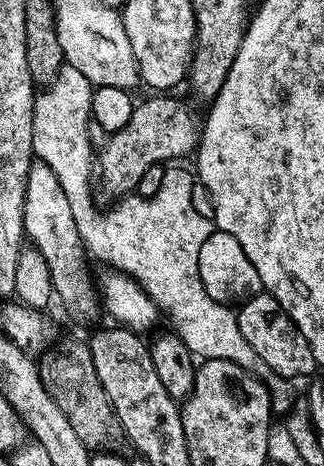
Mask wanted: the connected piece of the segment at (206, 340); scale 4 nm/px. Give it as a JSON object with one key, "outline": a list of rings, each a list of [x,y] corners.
{"outline":[[[63,62],[62,68],[56,73],[56,77],[51,83],[45,84],[35,94],[34,96],[34,112],[32,113],[32,145],[34,146],[35,156],[39,160],[42,160],[48,165],[49,169],[52,169],[53,173],[56,175],[56,180],[59,181],[60,186],[64,189],[64,194],[68,197],[68,202],[72,205],[72,214],[73,220],[76,221],[76,227],[79,230],[79,235],[82,238],[83,245],[86,248],[87,252],[94,258],[94,256],[106,263],[105,266],[114,268],[115,270],[123,271],[128,275],[133,276],[135,280],[141,285],[142,288],[145,289],[146,292],[152,297],[155,304],[157,304],[159,310],[161,312],[166,313],[174,325],[172,326],[173,332],[179,336],[179,338],[184,342],[187,349],[191,352],[191,354],[198,358],[199,360],[226,360],[232,361],[234,364],[240,365],[241,368],[244,368],[246,372],[250,375],[257,376],[258,379],[265,384],[266,388],[268,388],[270,393],[270,409],[271,414],[276,417],[284,417],[289,414],[291,408],[294,406],[294,397],[295,390],[292,389],[293,384],[282,377],[280,377],[276,372],[268,367],[263,360],[261,360],[260,355],[256,353],[256,349],[253,349],[252,345],[248,344],[248,341],[245,340],[243,333],[240,331],[240,325],[237,317],[237,312],[227,304],[220,303],[218,301],[213,301],[212,297],[208,296],[208,291],[203,285],[202,280],[200,280],[199,273],[199,255],[200,255],[200,246],[208,239],[214,230],[213,222],[211,218],[207,215],[207,217],[196,207],[196,203],[194,201],[194,183],[196,187],[196,179],[193,175],[193,172],[190,172],[184,168],[182,165],[170,165],[165,168],[164,177],[160,184],[160,189],[156,195],[151,198],[144,198],[137,193],[131,193],[127,196],[123,196],[117,203],[118,205],[114,206],[112,210],[102,212],[98,211],[98,207],[94,204],[94,191],[90,188],[90,178],[95,178],[96,175],[96,147],[93,147],[90,144],[90,127],[92,128],[92,116],[90,110],[92,109],[92,97],[94,96],[94,87],[88,81],[88,77],[84,77],[84,73],[80,73],[80,69],[76,69],[72,66],[71,63]]]}

